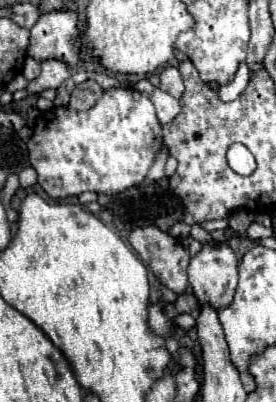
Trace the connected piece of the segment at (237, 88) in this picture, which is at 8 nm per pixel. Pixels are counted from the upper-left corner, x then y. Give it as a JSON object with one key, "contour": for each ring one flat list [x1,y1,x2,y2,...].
{"contour":[[242,64,240,66,240,70,236,72,236,76,234,76,234,80,228,84,228,86,222,86,220,90,218,90,218,96,220,96,220,100,222,102,230,102,230,100,236,100,244,90,246,90,246,86,248,86,248,80,250,80,250,72,248,72,248,68,246,68,246,64]]}

